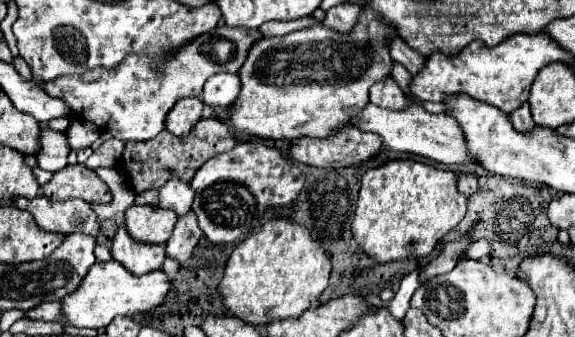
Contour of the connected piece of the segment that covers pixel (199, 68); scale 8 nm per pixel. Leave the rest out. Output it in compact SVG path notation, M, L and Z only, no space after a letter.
M217 26L215 30L201 34L195 42L187 46L179 46L167 62L163 62L165 72L159 76L157 70L151 70L151 62L147 58L139 58L139 54L129 54L115 70L87 70L83 74L59 76L43 84L45 92L51 96L59 96L67 100L71 110L97 124L99 130L109 132L119 140L149 140L157 136L165 128L165 116L175 106L177 100L185 96L199 96L203 90L203 82L211 74L219 72L239 72L243 60L247 58L253 42L261 38L259 30L235 30L235 26Z

